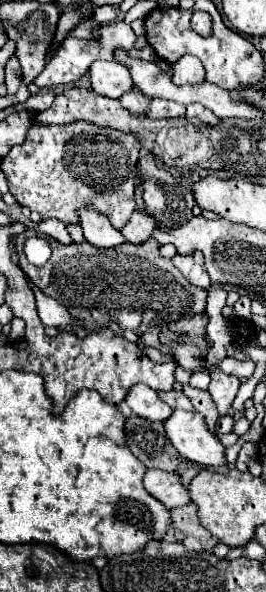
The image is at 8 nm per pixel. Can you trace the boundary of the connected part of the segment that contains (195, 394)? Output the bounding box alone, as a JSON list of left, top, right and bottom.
[183,384,219,430]

